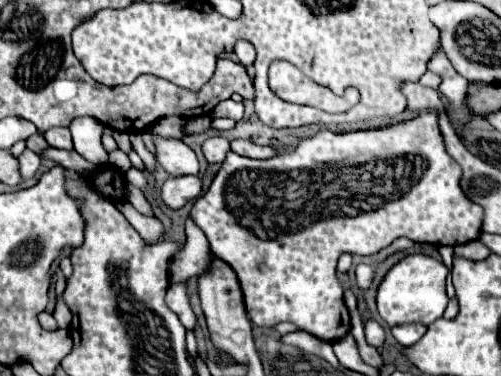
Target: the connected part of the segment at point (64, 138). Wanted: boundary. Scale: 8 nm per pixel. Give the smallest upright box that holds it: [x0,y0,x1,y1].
[45,128,73,150]

